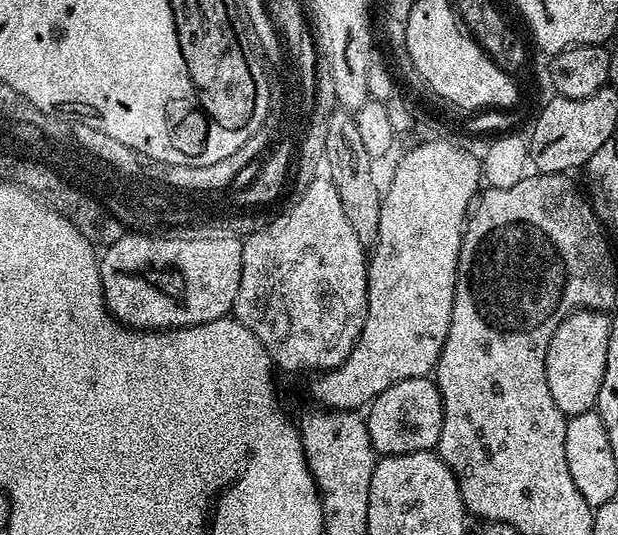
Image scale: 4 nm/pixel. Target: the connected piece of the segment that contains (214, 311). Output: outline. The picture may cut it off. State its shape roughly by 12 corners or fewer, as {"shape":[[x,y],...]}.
{"shape":[[196,243],[196,273],[100,273],[104,304],[163,331],[232,311],[239,247]]}

